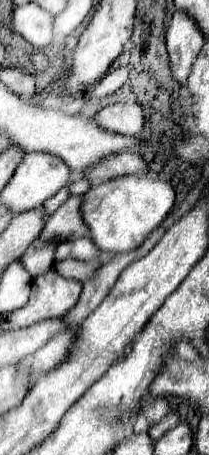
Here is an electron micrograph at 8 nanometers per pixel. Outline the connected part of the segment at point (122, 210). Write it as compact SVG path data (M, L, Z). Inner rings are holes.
M122 175L90 187L82 197L80 215L90 229L90 239L104 253L128 253L166 219L174 205L174 189L170 183L148 175Z

